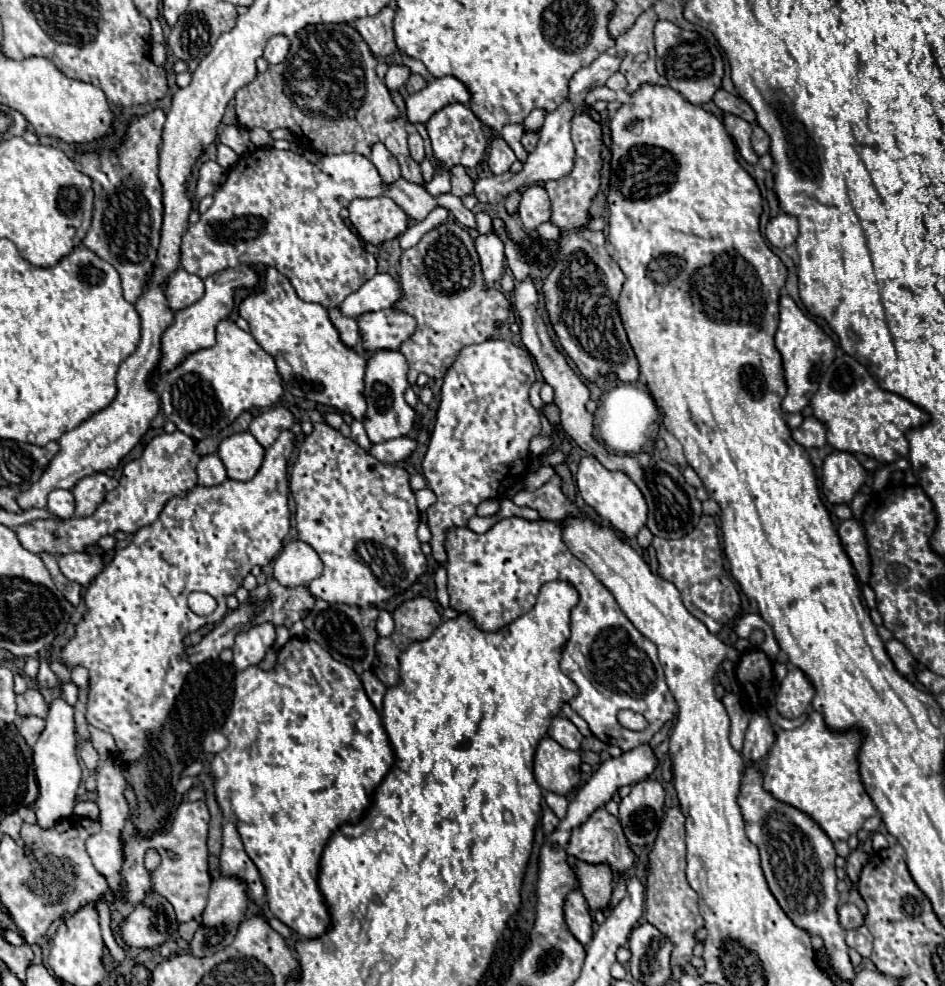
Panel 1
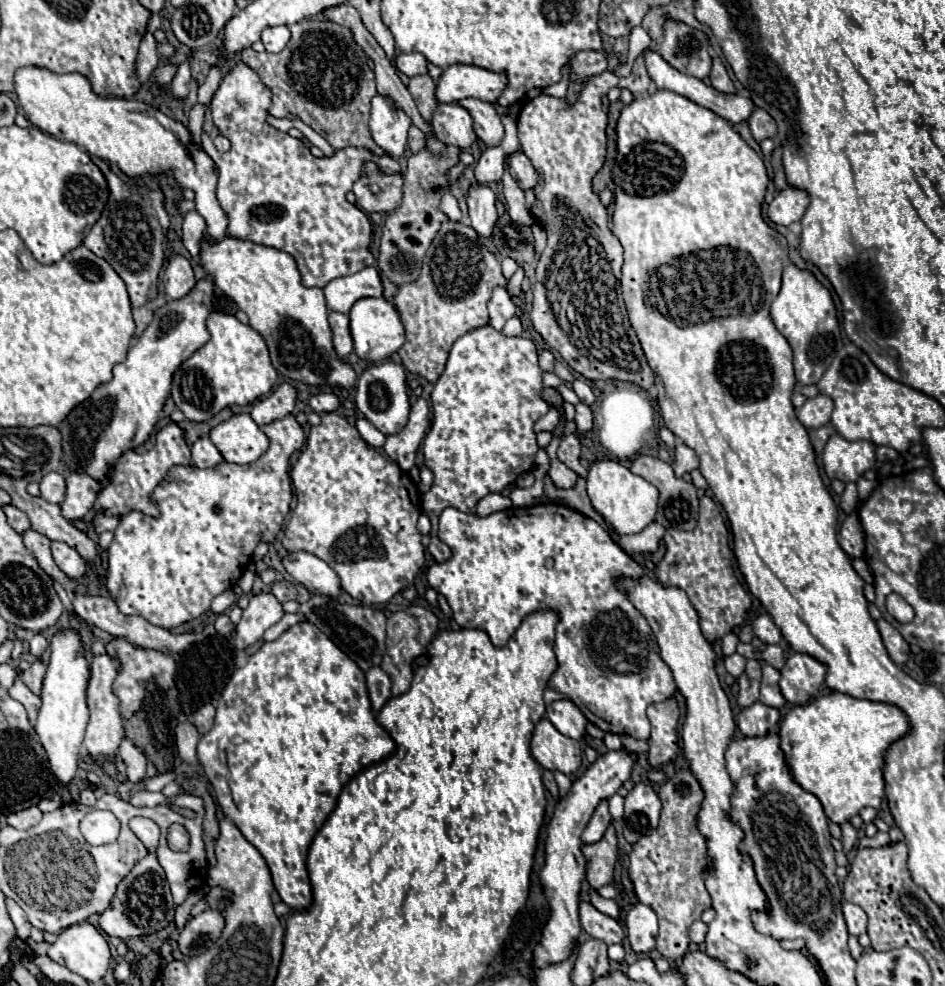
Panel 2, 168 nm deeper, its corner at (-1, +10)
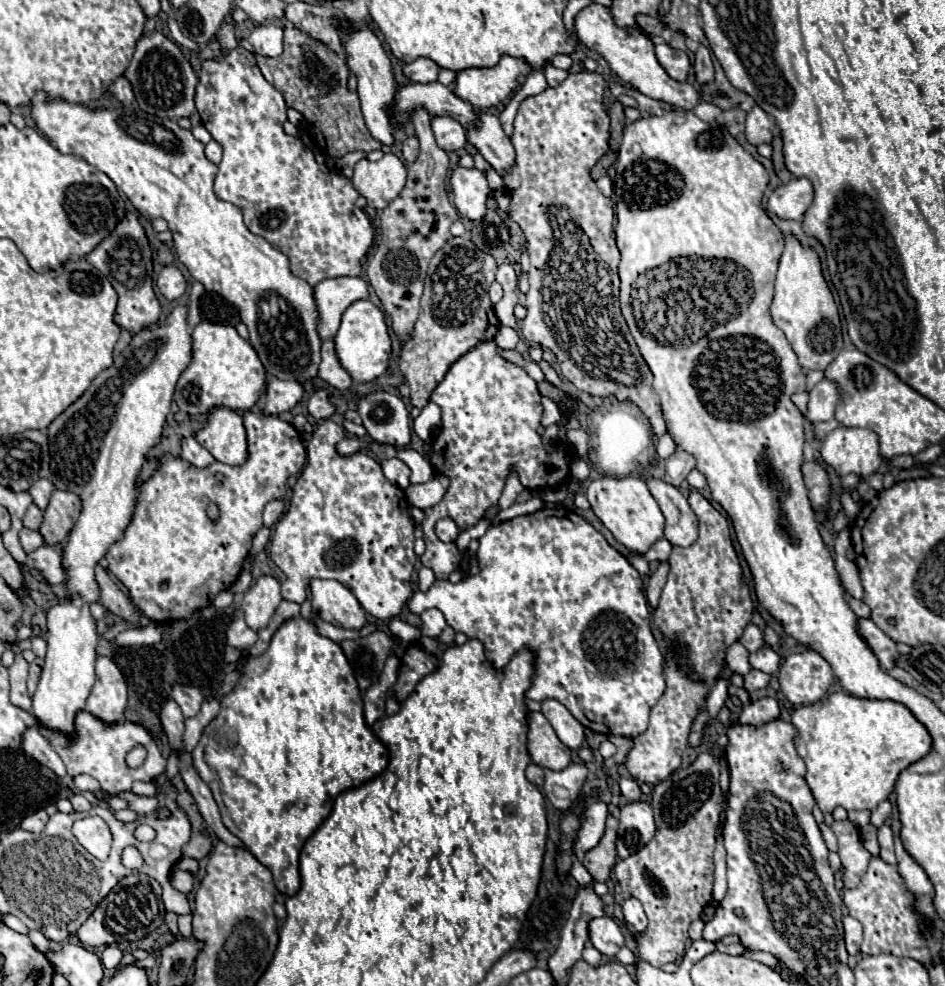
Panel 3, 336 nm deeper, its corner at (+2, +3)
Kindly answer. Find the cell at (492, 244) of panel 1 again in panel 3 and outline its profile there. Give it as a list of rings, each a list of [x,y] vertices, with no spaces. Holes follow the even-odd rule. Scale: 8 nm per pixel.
[[[457,167],[451,175],[451,187],[455,193],[455,207],[467,221],[479,221],[487,213],[487,197],[491,193],[487,179],[477,169]]]

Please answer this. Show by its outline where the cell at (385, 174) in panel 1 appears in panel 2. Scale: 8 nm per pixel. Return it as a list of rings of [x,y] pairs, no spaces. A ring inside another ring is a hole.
[[[376,94],[370,110],[370,132],[374,142],[386,150],[386,154],[400,158],[406,148],[410,118],[404,110],[396,108],[388,96]]]

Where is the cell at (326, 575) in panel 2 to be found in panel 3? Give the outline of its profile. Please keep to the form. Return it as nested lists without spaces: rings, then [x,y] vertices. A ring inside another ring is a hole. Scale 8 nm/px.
[[[311,579],[309,589],[313,597],[313,613],[323,621],[345,629],[359,629],[367,623],[363,607],[353,597],[353,593],[339,581]]]

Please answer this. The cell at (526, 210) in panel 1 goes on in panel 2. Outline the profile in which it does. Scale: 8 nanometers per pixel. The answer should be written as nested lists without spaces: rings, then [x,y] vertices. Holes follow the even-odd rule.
[[[522,150],[508,154],[506,162],[508,162],[508,172],[510,172],[510,176],[518,182],[518,186],[520,186],[522,190],[536,186],[538,174],[536,174],[534,166],[530,164],[530,160],[526,158],[526,154],[524,154]]]

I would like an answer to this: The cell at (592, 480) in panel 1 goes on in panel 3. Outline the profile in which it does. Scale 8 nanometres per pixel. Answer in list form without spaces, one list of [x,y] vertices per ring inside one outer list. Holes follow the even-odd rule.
[[[601,477],[589,483],[587,487],[587,501],[591,503],[593,513],[603,521],[603,525],[613,533],[613,537],[623,543],[627,549],[633,551],[647,551],[657,539],[663,537],[663,515],[655,501],[655,497],[649,493],[643,479],[637,477]]]

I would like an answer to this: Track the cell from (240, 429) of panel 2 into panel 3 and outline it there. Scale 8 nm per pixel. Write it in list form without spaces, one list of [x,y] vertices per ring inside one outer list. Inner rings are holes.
[[[227,407],[213,409],[213,413],[207,419],[207,427],[203,427],[195,437],[221,463],[243,465],[247,461],[247,433],[243,427],[243,417],[233,409]]]

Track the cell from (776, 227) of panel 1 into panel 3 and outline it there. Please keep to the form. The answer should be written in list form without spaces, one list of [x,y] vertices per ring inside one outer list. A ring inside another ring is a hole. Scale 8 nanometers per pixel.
[[[801,177],[801,179],[791,179],[787,185],[779,185],[769,201],[767,207],[771,213],[775,213],[779,219],[793,219],[801,221],[803,213],[807,207],[813,203],[813,187],[811,183]]]

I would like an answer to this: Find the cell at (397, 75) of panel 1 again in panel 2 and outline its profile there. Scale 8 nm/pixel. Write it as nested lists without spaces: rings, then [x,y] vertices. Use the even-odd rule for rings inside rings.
[[[420,52],[400,54],[396,58],[396,68],[412,78],[412,76],[418,76],[418,74],[428,74],[428,60]]]

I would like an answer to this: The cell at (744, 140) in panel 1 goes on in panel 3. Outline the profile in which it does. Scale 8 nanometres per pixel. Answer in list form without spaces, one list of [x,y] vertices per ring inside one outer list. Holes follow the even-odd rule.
[[[591,3],[583,11],[579,11],[575,17],[575,35],[581,43],[585,43],[593,51],[597,51],[623,81],[627,81],[629,85],[639,89],[643,95],[665,101],[665,103],[685,109],[685,111],[693,111],[701,103],[701,95],[691,83],[679,83],[665,73],[665,69],[659,65],[659,61],[655,57],[653,43],[639,27],[627,27],[627,29],[615,27],[609,7]]]

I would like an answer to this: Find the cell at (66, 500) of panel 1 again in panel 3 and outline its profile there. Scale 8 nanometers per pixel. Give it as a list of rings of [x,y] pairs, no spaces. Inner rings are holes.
[[[39,479],[39,481],[33,483],[33,487],[29,489],[35,505],[37,505],[41,511],[47,509],[47,503],[49,503],[49,499],[51,499],[53,489],[55,489],[55,485],[53,485],[49,479]]]

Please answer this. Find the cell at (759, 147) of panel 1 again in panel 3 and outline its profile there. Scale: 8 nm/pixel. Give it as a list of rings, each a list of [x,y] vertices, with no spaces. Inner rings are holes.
[[[753,107],[747,113],[747,121],[745,121],[745,137],[751,145],[761,145],[761,143],[771,143],[773,139],[773,127],[775,127],[775,119],[771,115],[767,115],[761,107]]]

